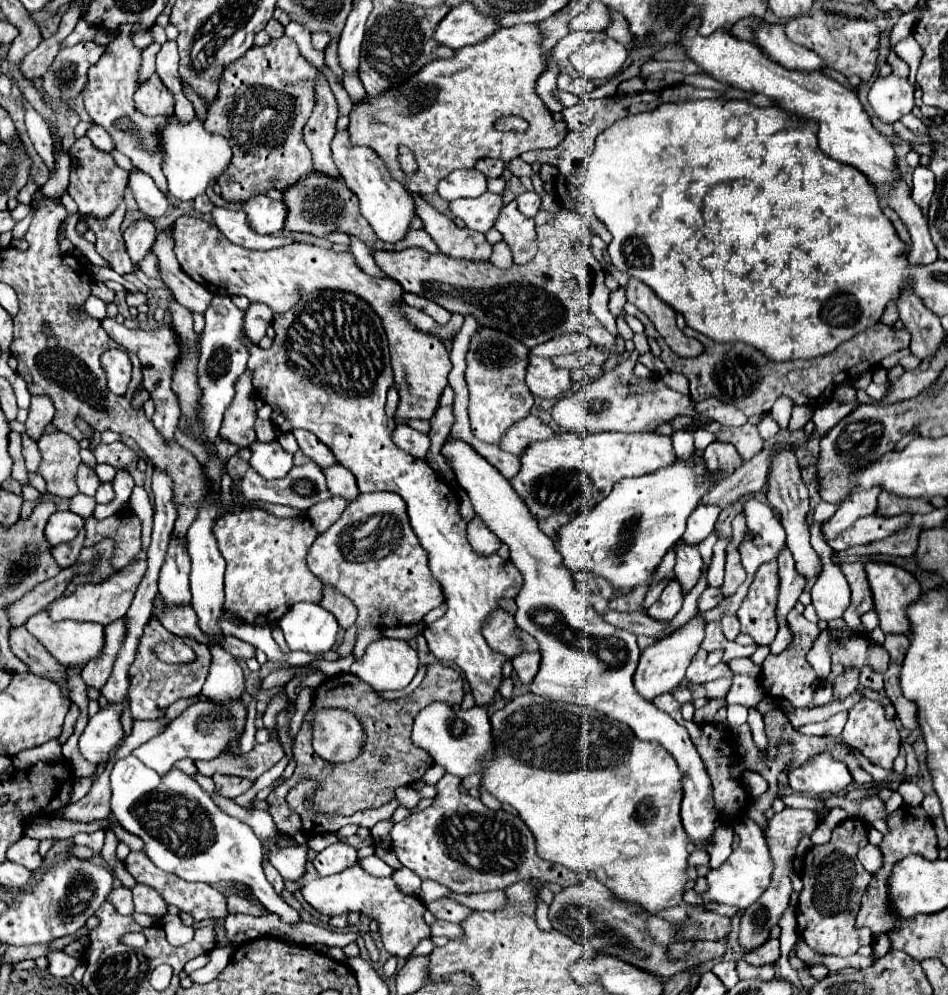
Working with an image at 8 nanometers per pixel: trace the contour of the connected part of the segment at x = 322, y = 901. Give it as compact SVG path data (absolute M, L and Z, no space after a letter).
M306 862L306 872L302 874L302 878L296 882L284 880L284 884L286 884L286 890L292 894L302 892L304 900L324 916L360 912L360 914L366 914L370 920L376 920L384 948L392 956L408 958L420 940L430 938L430 926L424 922L424 912L426 912L424 902L418 896L402 894L392 878L378 878L368 874L360 864L354 864L340 874L322 878L318 876L314 864Z

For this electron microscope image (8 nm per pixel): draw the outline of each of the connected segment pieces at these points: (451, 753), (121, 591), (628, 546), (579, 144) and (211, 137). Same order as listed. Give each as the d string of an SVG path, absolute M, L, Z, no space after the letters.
M434 702L426 706L414 720L412 742L418 748L430 752L436 764L444 766L446 772L466 778L470 774L482 774L484 762L494 760L494 736L486 708L474 706L466 712L454 712L446 702Z
M138 562L138 564L130 564L122 570L118 570L116 574L112 574L106 582L102 584L84 584L78 586L72 594L56 600L56 604L50 606L50 618L60 622L60 620L74 620L74 622L96 622L96 624L110 624L118 618L124 616L124 612L130 608L132 596L142 580L146 572L146 562Z
M694 456L694 464L676 460L674 466L662 468L650 476L624 478L600 504L596 504L596 508L590 508L588 512L580 514L558 532L558 552L564 556L564 564L570 572L592 570L596 576L604 576L606 580L610 580L616 590L630 590L638 582L648 578L652 570L662 562L666 550L676 544L676 540L680 540L686 530L688 516L712 486L714 480L706 472L704 460L700 456Z
M642 92L636 96L610 96L610 98L602 98L602 100L586 100L586 102L578 102L572 108L564 108L564 122L568 128L566 138L552 150L532 150L532 152L520 154L520 158L528 164L540 162L540 164L556 166L560 170L562 180L586 180L586 162L592 154L596 136L600 132L604 132L610 124L614 124L618 118L644 110L648 106L650 98L654 98L650 92Z
M176 114L164 116L166 122L158 128L162 144L162 172L168 180L170 196L190 202L200 194L206 194L208 186L218 180L218 176L228 168L232 150L224 136L204 130L204 120L196 114L192 122L178 120Z

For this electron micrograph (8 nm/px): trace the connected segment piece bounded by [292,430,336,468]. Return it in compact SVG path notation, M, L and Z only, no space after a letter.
M292 430L292 434L298 440L300 450L304 452L304 456L314 460L320 468L336 464L336 458L332 456L332 452L312 432L308 432L308 430Z

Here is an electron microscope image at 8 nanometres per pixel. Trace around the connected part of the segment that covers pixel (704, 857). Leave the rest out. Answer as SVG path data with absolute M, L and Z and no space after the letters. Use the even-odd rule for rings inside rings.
M695 846L694 849L690 851L690 856L688 857L689 866L697 867L704 865L709 867L709 861L709 854L702 848Z

